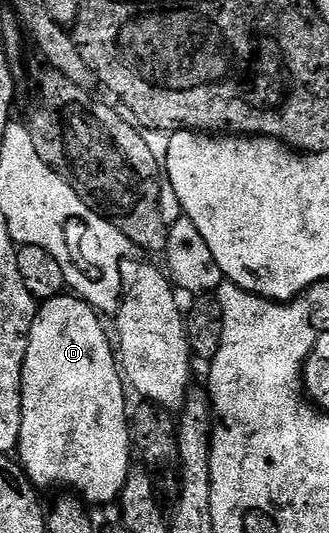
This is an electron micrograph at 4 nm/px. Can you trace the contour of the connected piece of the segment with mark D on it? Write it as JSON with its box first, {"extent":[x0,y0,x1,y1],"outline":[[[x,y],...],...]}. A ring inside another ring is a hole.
{"extent":[17,296,133,504],"outline":[[[60,296],[46,299],[36,309],[33,328],[29,332],[29,348],[25,352],[25,364],[23,365],[23,375],[21,376],[21,436],[17,447],[17,461],[23,467],[23,473],[28,480],[37,488],[43,486],[68,486],[68,491],[81,496],[82,501],[87,504],[91,502],[111,502],[114,503],[123,490],[123,485],[127,483],[127,476],[133,469],[131,454],[133,455],[133,443],[131,440],[131,428],[129,425],[129,406],[127,410],[127,394],[125,389],[125,378],[121,373],[120,363],[117,361],[117,350],[107,339],[107,334],[103,331],[100,315],[95,307],[83,301],[78,296]]]}

